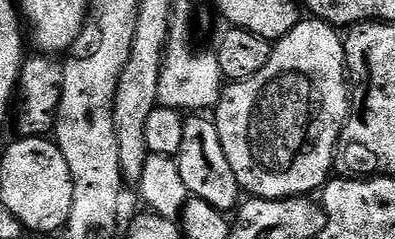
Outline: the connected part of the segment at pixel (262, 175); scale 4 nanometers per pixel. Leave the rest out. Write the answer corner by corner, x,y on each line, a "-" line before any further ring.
300,19
299,24
293,26
284,37
274,41
269,62
265,62
265,70
257,70
257,74
253,74
253,78
236,80
230,86
223,88
222,96
213,109
213,119
221,134
221,146
225,146
225,158
229,158
229,166
233,166
233,174
237,174
237,182
244,193
260,200
288,200
290,196
318,193
332,175
335,149
339,147
339,135
342,134
351,111
347,55
343,49
344,37
340,33
338,36
335,32
338,32
336,25
326,24
324,20

